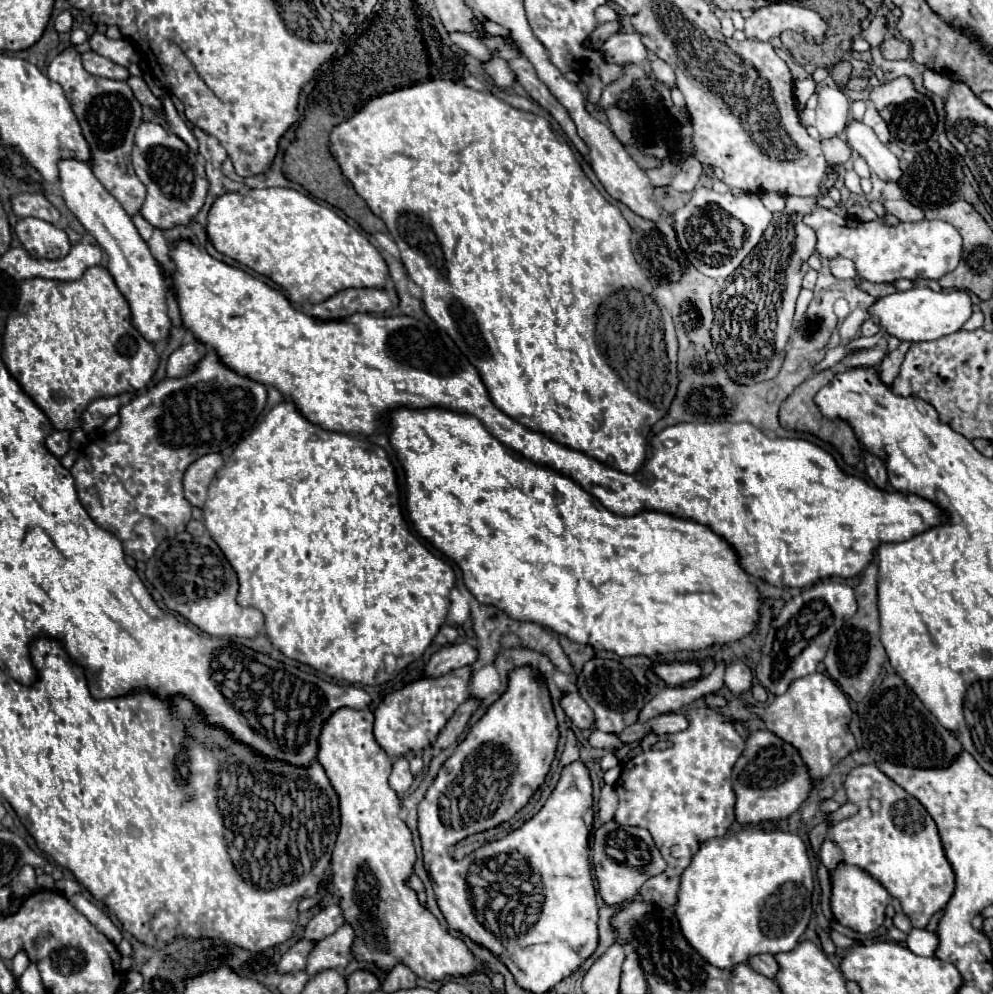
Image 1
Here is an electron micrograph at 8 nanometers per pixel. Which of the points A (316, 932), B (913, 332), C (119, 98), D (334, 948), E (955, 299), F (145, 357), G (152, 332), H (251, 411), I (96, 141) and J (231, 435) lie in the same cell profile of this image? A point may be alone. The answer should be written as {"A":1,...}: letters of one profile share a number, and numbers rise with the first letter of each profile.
{"A":1,"B":2,"C":3,"D":4,"E":2,"F":5,"G":6,"H":7,"I":3,"J":7}

